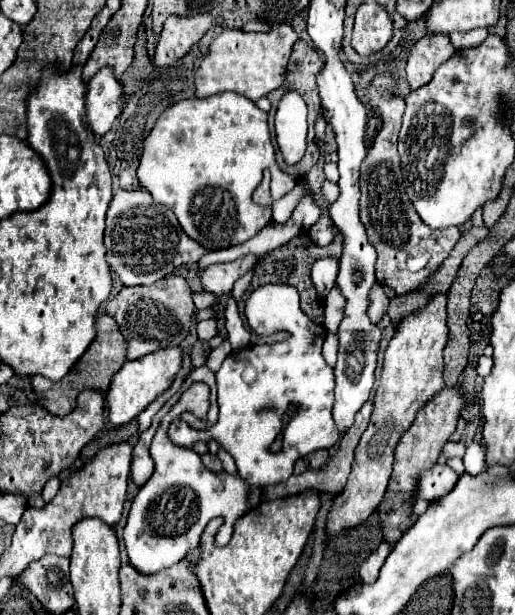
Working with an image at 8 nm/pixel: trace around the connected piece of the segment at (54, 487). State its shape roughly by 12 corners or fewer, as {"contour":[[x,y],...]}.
{"contour":[[51,478],[41,492],[45,504],[55,498],[59,478]]}

